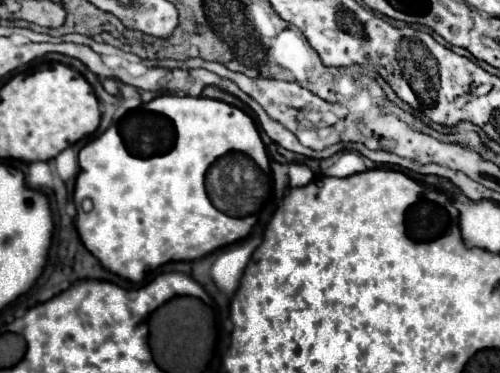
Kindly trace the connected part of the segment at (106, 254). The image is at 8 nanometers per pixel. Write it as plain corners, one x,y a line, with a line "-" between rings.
165,94
165,104
169,104
169,116
147,112
139,106
113,122
99,138
83,146
79,152
81,170
75,180
73,200
81,202
91,198
93,210
87,214
77,214
77,232
83,246
101,262
105,270
131,282
139,282
145,270
157,270
167,262
189,262
203,258
213,250
243,240
251,232
257,218
227,218
207,198
205,172
219,156
225,156
227,152
243,152
249,154
249,158
253,158
265,174
271,172
257,126
243,110
203,96
191,98

